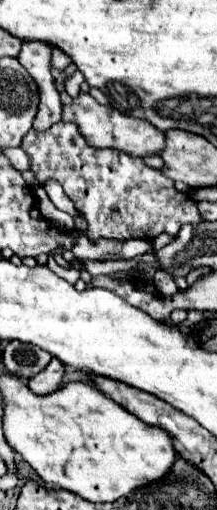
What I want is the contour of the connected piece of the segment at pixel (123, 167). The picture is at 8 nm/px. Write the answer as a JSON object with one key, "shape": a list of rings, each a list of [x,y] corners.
{"shape":[[[55,123],[51,129],[39,133],[35,129],[31,129],[21,143],[21,149],[25,149],[25,153],[31,159],[31,171],[37,179],[39,185],[45,185],[49,181],[57,181],[65,195],[75,203],[75,209],[85,217],[87,221],[87,231],[85,235],[91,241],[97,239],[117,239],[117,241],[127,241],[127,239],[155,239],[157,235],[161,235],[163,231],[177,235],[181,225],[191,223],[197,225],[201,223],[201,215],[197,209],[197,203],[175,189],[173,181],[163,177],[161,171],[151,169],[143,163],[143,159],[139,157],[131,157],[123,151],[115,151],[115,149],[91,149],[83,137],[79,137],[79,129],[75,129],[75,125],[71,123]]]}

